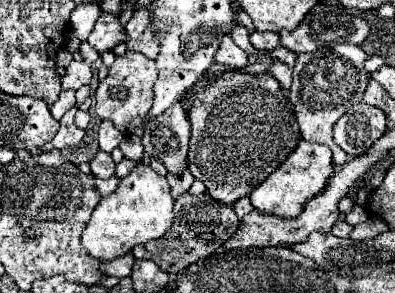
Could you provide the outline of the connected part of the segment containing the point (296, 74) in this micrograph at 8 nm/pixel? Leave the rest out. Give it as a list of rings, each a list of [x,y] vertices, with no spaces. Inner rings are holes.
[[[337,44],[333,48],[319,48],[317,52],[297,54],[293,66],[293,82],[287,90],[289,102],[295,102],[295,120],[303,140],[327,144],[333,152],[333,164],[341,166],[349,156],[333,140],[333,124],[349,110],[349,104],[363,100],[367,88],[367,70],[363,68],[367,54],[353,44]]]

